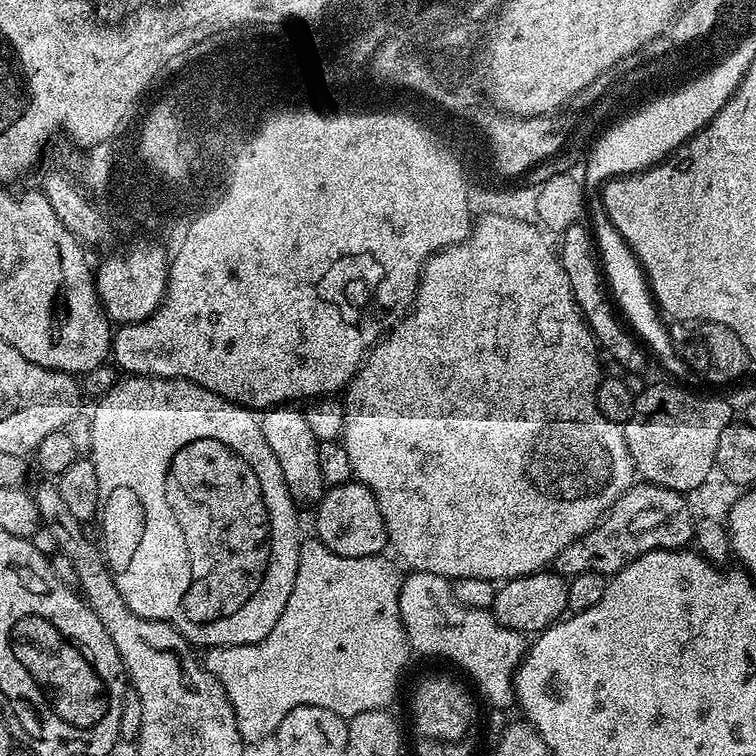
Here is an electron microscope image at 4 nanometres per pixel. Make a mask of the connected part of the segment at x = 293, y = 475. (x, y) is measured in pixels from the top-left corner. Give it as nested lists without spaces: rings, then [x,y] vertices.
[[[277,406],[267,409],[260,416],[260,429],[266,438],[266,443],[270,445],[270,450],[274,450],[274,458],[278,458],[278,466],[282,466],[282,478],[286,478],[286,490],[290,490],[290,498],[298,506],[319,504],[326,491],[322,470],[318,466],[320,441],[310,430],[303,411],[296,406]]]

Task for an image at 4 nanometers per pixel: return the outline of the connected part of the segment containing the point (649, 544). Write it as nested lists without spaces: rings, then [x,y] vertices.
[[[638,482],[624,492],[595,527],[556,555],[552,568],[565,578],[580,573],[613,576],[644,553],[654,549],[684,548],[693,537],[694,524],[685,495],[657,484]]]

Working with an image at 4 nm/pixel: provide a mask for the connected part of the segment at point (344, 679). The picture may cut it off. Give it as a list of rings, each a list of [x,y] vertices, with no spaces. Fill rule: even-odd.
[[[315,538],[305,539],[300,546],[298,554],[298,574],[294,578],[294,590],[290,590],[290,599],[286,601],[286,610],[282,610],[282,618],[274,622],[274,630],[266,634],[262,642],[253,644],[223,644],[220,648],[208,648],[205,656],[202,656],[202,663],[208,673],[220,683],[222,690],[232,703],[232,709],[238,722],[240,737],[249,745],[256,744],[259,740],[271,737],[277,730],[279,724],[290,710],[298,706],[324,707],[345,718],[351,718],[362,714],[366,710],[387,709],[388,703],[396,696],[396,691],[400,688],[400,675],[404,672],[404,667],[408,664],[410,657],[410,645],[408,635],[402,626],[400,617],[400,582],[402,572],[399,572],[390,561],[387,555],[367,556],[366,558],[346,558],[342,554],[334,554],[330,549]]]

